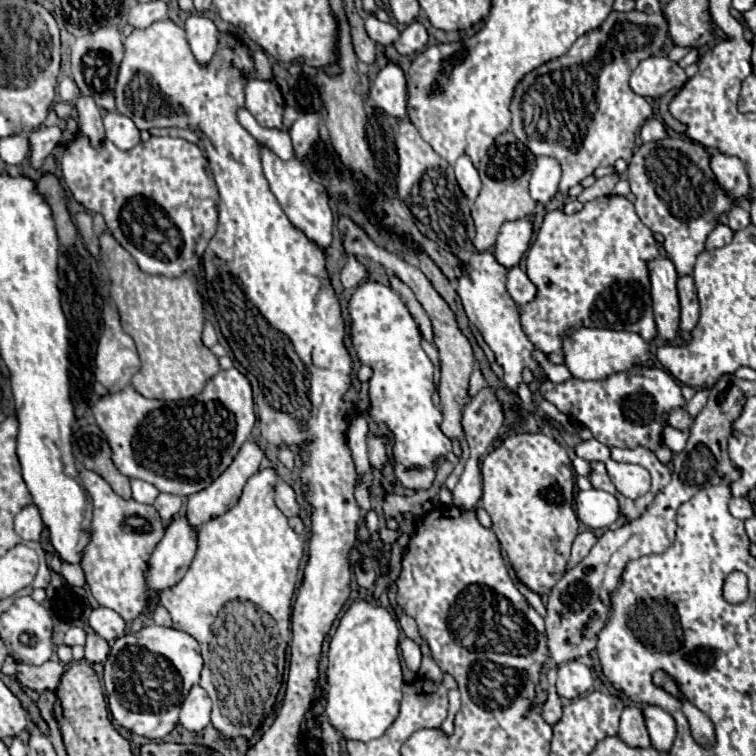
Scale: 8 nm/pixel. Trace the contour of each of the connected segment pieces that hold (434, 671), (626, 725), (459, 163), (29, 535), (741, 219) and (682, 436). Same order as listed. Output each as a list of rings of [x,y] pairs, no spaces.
[[[424,640],[420,647],[422,653],[422,662],[418,675],[420,678],[428,678],[429,680],[434,680],[435,682],[441,682],[444,677],[444,673],[440,670],[439,666],[434,662],[429,647]]]
[[[638,706],[624,708],[622,718],[620,718],[620,732],[618,732],[618,736],[630,748],[648,748],[650,746],[650,736],[648,736],[648,730],[644,726],[642,710]]]
[[[460,156],[454,164],[454,172],[456,172],[456,180],[458,180],[464,196],[468,196],[468,200],[476,200],[476,196],[480,194],[480,178],[478,178],[478,172],[472,166],[470,158]]]
[[[26,506],[16,518],[14,518],[14,530],[22,540],[40,540],[40,534],[44,530],[44,522],[40,518],[38,508]]]
[[[732,206],[728,210],[728,226],[736,232],[740,228],[746,228],[750,224],[750,212],[742,206]]]
[[[666,424],[662,434],[664,434],[664,444],[666,444],[672,452],[682,452],[684,446],[686,446],[686,442],[688,442],[690,430],[676,430],[676,428],[672,428],[670,424]]]

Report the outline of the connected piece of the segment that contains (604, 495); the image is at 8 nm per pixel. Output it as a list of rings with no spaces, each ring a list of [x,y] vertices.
[[[590,488],[586,492],[580,490],[576,494],[574,506],[578,520],[590,530],[608,528],[620,518],[616,498],[604,490],[596,490],[596,488]]]

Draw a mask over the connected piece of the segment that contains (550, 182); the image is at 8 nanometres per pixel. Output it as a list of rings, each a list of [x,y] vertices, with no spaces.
[[[540,156],[530,178],[530,196],[536,202],[548,202],[556,192],[562,178],[562,168],[556,158]]]

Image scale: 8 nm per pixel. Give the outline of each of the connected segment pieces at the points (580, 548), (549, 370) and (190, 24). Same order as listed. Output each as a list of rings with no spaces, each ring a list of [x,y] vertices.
[[[582,532],[576,536],[574,544],[572,544],[572,554],[570,554],[570,560],[566,564],[566,570],[568,568],[574,568],[580,560],[584,560],[584,556],[588,556],[590,548],[596,544],[596,536],[592,532]]]
[[[534,352],[534,358],[538,360],[538,364],[542,366],[542,370],[546,372],[546,376],[554,382],[554,384],[562,384],[562,382],[566,382],[566,380],[572,380],[572,374],[568,372],[568,368],[564,366],[564,364],[554,364],[554,362],[550,362],[544,354],[540,354],[540,352]]]
[[[190,14],[186,18],[186,36],[190,50],[200,66],[208,66],[218,50],[218,30],[214,22],[204,14]]]

